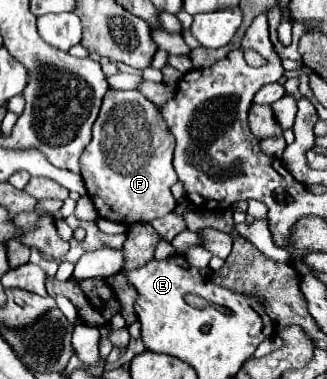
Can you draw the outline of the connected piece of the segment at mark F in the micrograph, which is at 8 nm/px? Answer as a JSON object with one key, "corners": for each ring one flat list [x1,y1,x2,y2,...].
{"corners":[[109,89,103,97,93,139,81,155,81,175,97,213,117,223,141,223,165,217,177,207,171,187,177,183,171,167,175,139,159,115,159,107,141,91]]}

